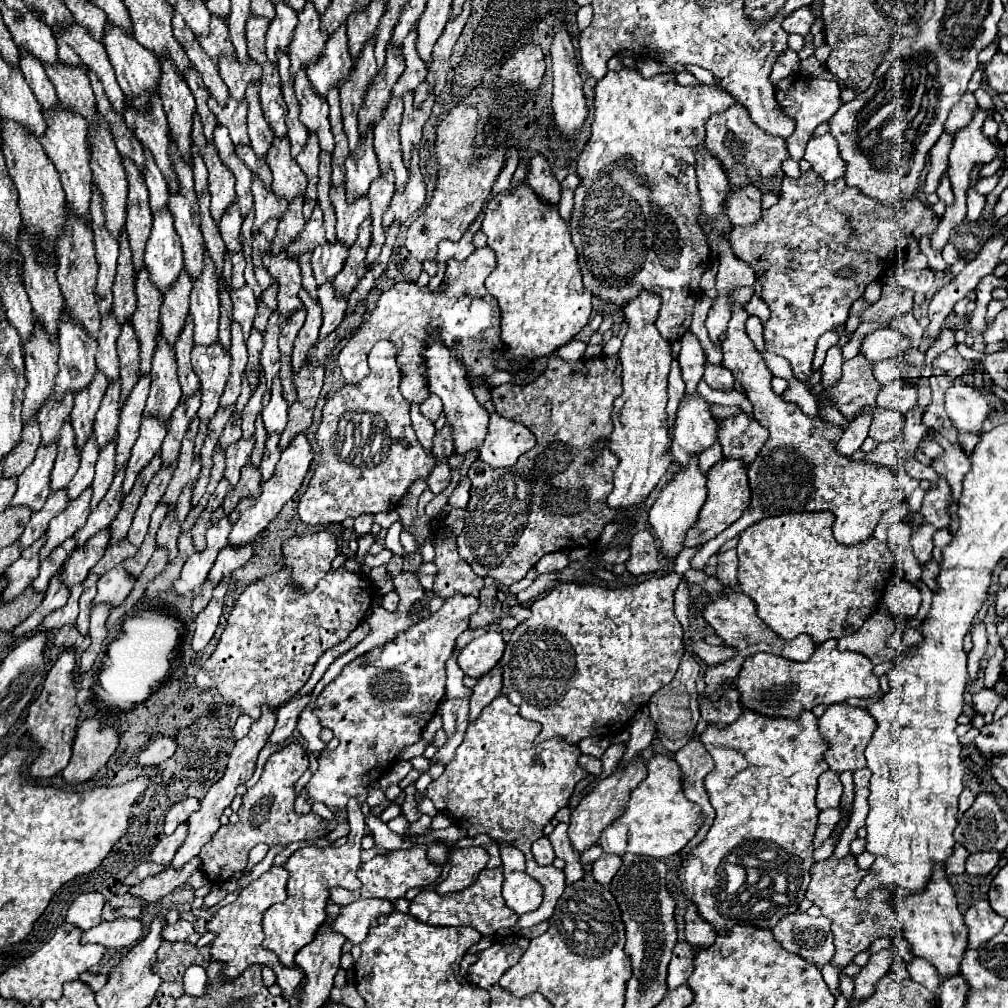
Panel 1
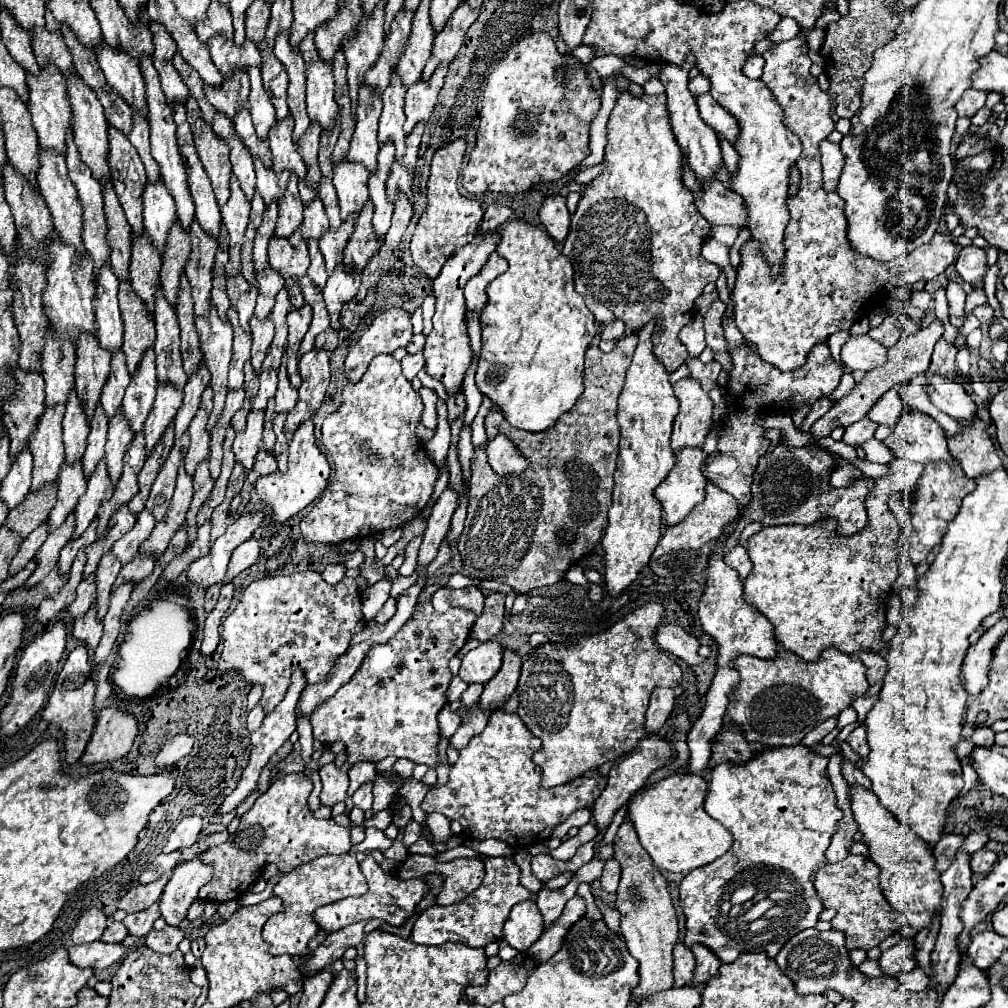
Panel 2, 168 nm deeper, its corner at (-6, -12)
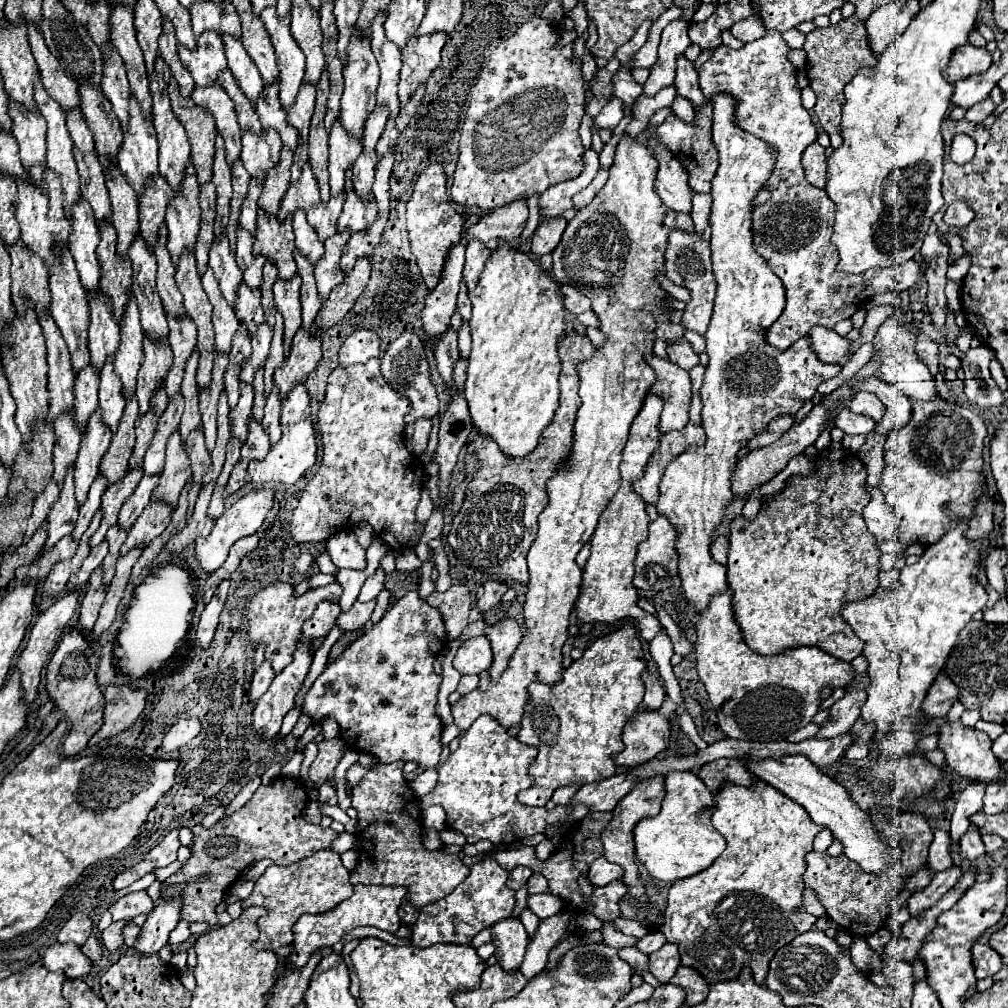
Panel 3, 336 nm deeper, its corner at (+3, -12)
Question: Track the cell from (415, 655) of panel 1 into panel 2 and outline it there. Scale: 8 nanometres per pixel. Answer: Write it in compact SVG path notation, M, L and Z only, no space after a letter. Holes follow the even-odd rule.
M418 602L414 608L412 618L394 634L392 640L384 644L376 644L370 648L368 656L364 658L364 664L358 668L356 676L340 690L324 700L320 708L316 708L316 714L312 714L312 730L314 730L314 740L320 740L322 744L334 744L334 742L344 742L348 760L342 768L336 768L334 764L326 764L320 768L320 778L322 778L322 794L320 802L326 806L334 806L336 802L346 800L346 790L348 790L348 766L354 762L370 760L378 762L386 756L396 756L396 758L408 758L416 764L426 764L428 768L436 768L438 764L438 742L440 742L440 728L438 728L438 712L442 706L448 702L446 700L446 690L452 680L448 660L464 646L470 628L474 624L476 616L464 608L450 608L444 614L438 614L432 608L432 602Z

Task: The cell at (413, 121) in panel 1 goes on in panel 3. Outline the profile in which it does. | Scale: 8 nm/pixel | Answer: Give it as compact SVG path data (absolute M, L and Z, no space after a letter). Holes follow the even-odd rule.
M443 34L417 36L407 42L407 48L401 50L401 80L399 80L399 104L405 106L415 94L417 86L425 84L435 70L435 60L441 60L441 48L445 44Z

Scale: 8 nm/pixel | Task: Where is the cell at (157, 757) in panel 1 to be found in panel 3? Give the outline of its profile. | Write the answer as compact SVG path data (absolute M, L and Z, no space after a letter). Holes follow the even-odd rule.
M189 718L189 720L179 720L177 724L173 724L173 728L165 734L163 738L163 752L175 752L179 750L183 744L187 744L191 738L195 738L201 730L201 722L197 718Z

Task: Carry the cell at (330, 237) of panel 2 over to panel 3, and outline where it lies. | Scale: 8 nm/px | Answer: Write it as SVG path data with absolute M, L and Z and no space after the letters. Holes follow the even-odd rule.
M335 196L327 204L321 202L315 208L311 208L311 212L307 212L307 222L315 228L321 242L325 242L337 232L337 218L341 216L343 202L345 196Z

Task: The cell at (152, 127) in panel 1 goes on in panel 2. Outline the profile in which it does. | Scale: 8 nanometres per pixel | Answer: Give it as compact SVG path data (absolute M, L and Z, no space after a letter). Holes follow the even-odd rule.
M104 40L98 46L96 58L116 94L122 96L130 106L138 106L146 116L148 108L144 96L144 78L136 60L132 60L132 56L124 56L124 52L112 52L112 48L104 44Z

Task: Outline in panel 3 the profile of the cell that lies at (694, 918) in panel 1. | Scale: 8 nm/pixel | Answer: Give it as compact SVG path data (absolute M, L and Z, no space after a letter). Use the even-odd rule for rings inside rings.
M681 966L677 970L677 974L671 978L671 982L677 984L677 986L681 986L681 988L685 988L685 992L687 992L685 1006L693 1006L693 1004L703 1002L707 998L709 984L707 984L707 980L695 968Z

